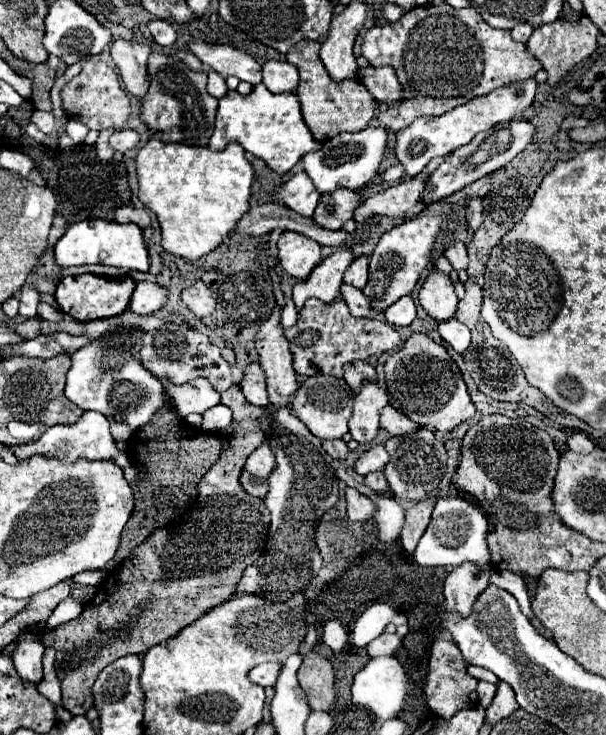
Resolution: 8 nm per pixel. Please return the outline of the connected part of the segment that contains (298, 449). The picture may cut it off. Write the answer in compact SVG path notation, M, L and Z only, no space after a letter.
M267 406L265 410L261 426L271 448L275 444L277 458L277 466L269 476L269 494L265 496L265 504L271 510L269 548L245 570L237 594L253 592L275 602L287 602L289 598L303 594L321 568L315 530L321 514L339 502L339 478L331 466L331 456L321 448L321 440L315 438L289 408L275 410L273 406Z

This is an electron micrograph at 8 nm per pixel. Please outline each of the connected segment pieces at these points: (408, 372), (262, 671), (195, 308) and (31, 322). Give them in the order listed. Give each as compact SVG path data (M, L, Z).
M413 334L399 352L389 356L385 362L385 384L393 408L421 426L433 426L441 434L451 432L455 426L475 416L475 406L457 364L447 354L445 346L425 334Z
M267 662L267 664L255 666L255 668L249 672L249 678L251 678L255 684L267 688L267 686L275 686L279 672L281 672L281 664L277 664L277 662Z
M197 280L193 286L185 288L181 292L181 298L183 298L183 302L189 306L189 310L197 318L203 318L203 316L213 314L215 312L215 306L217 306L215 294L201 280Z
M33 316L33 318L25 320L23 324L19 324L19 326L15 328L15 332L17 332L21 338L25 338L25 340L31 340L31 338L39 336L39 334L41 334L41 318L39 318L39 316Z

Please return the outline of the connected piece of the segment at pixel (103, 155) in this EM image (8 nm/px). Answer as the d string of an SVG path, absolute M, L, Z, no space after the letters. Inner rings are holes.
M109 128L109 130L99 132L99 140L97 140L97 144L95 144L97 156L99 156L103 162L107 162L107 160L113 158L113 148L109 146L109 138L111 138L113 132L115 132L115 128Z

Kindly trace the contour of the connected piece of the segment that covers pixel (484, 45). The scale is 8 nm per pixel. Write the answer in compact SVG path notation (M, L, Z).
M449 4L417 6L393 24L373 26L363 36L361 54L371 66L393 66L401 86L415 94L379 114L381 126L393 132L407 128L415 118L441 116L499 86L533 78L541 70L541 64L529 56L525 44L511 38L509 30L491 28L475 8L455 10Z

